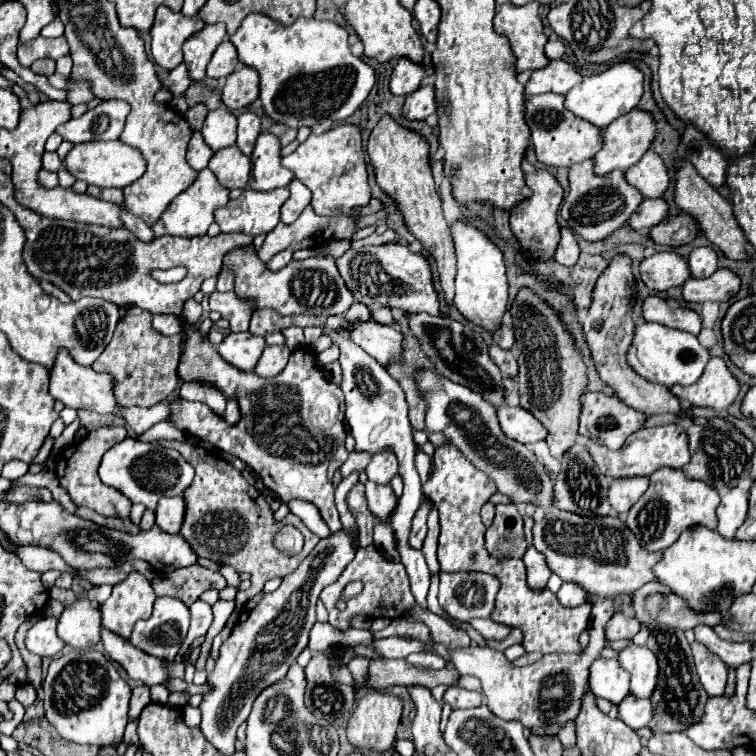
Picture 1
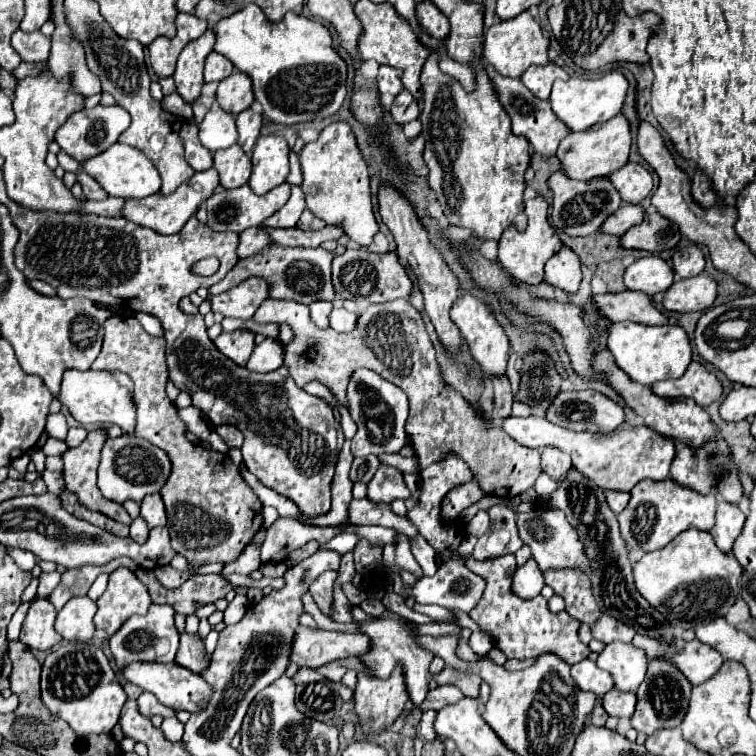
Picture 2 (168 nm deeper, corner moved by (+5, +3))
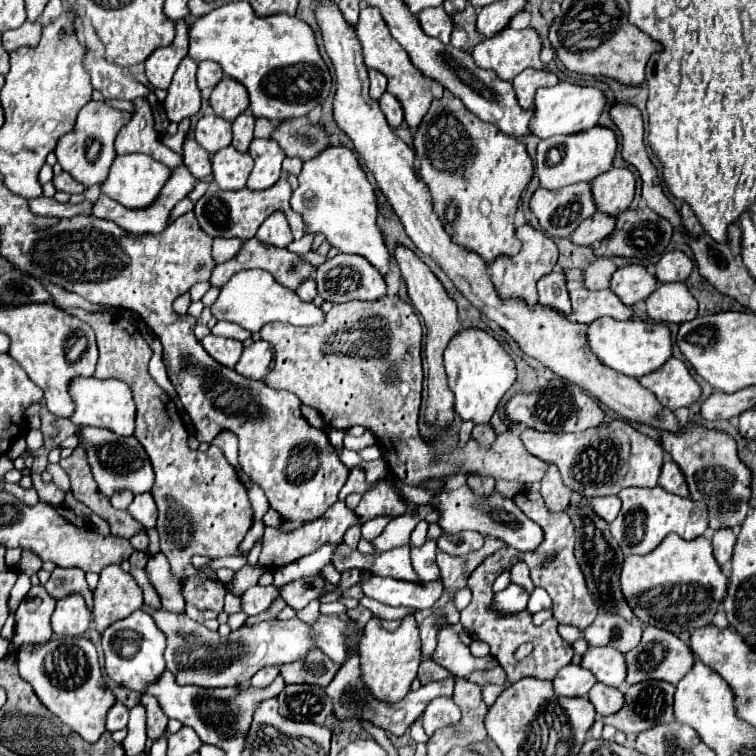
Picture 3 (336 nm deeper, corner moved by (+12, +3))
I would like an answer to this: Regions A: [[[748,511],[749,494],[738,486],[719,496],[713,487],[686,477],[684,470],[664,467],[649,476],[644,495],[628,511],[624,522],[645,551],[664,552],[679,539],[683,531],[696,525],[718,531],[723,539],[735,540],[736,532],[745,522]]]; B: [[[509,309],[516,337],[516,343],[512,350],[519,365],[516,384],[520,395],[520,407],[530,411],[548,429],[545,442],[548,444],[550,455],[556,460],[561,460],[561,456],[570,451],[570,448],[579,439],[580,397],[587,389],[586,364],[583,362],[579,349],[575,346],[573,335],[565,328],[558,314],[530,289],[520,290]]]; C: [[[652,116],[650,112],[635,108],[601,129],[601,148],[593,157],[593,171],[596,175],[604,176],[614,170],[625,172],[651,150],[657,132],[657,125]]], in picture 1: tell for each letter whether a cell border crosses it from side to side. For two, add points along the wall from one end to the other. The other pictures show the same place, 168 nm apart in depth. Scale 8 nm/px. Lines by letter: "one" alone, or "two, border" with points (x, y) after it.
A: two, border (721, 496), (715, 511), (717, 520), (715, 529)
B: one
C: one

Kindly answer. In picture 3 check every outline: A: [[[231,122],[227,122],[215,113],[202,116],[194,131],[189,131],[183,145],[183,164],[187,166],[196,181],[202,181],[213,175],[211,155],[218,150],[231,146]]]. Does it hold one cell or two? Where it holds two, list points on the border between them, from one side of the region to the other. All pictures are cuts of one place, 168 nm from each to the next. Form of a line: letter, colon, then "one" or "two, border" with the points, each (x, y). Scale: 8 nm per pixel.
A: two, border (193, 131), (192, 135), (194, 138), (210, 155)

